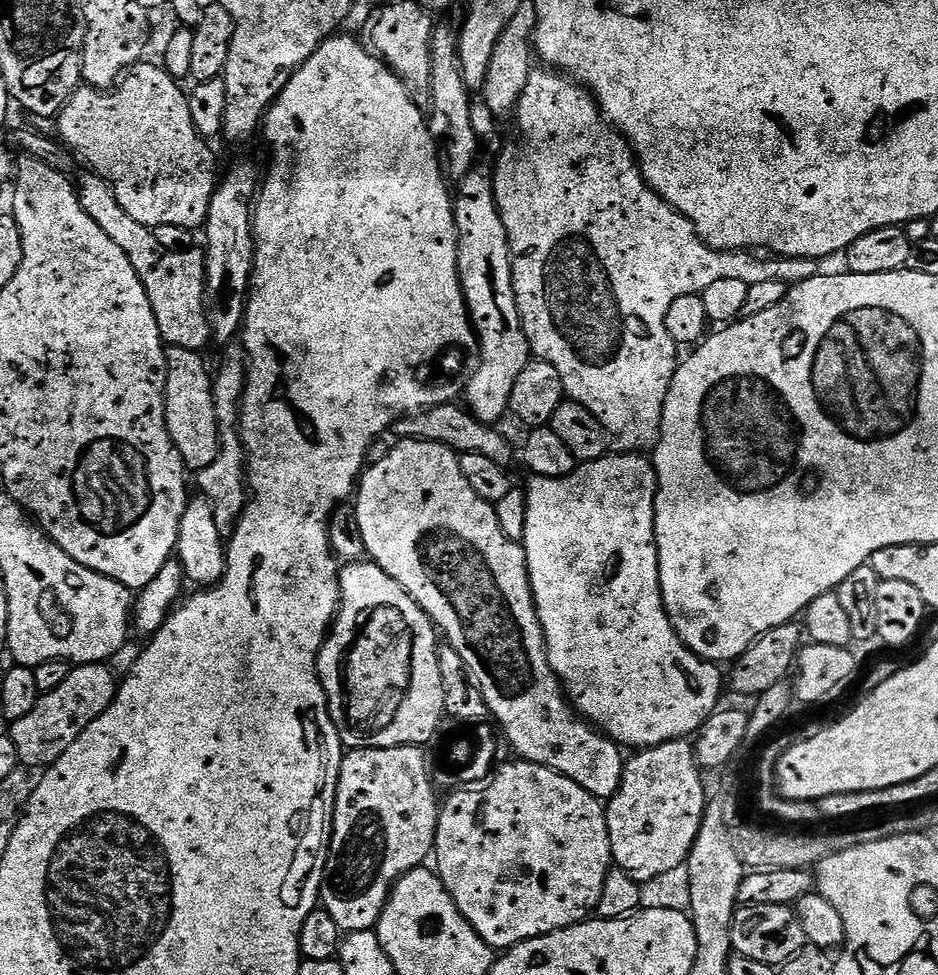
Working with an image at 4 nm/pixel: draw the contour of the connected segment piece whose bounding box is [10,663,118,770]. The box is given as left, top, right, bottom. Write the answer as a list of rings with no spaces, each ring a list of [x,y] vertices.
[[[107,663],[77,664],[69,671],[66,682],[58,690],[41,695],[39,702],[26,714],[26,718],[11,721],[10,735],[18,750],[18,758],[25,769],[47,770],[78,742],[82,730],[90,726],[116,700],[118,676],[108,669]]]

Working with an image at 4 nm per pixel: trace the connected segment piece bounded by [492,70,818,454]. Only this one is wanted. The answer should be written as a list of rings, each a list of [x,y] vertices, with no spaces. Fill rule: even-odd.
[[[533,70],[516,103],[514,121],[516,120],[517,126],[520,127],[520,136],[524,141],[521,144],[509,143],[500,152],[496,160],[498,161],[496,168],[494,167],[492,172],[496,205],[500,211],[502,226],[506,226],[512,255],[512,281],[518,302],[518,314],[522,318],[531,355],[537,360],[550,362],[550,366],[558,370],[558,378],[562,378],[565,397],[576,404],[586,406],[586,410],[590,410],[590,414],[594,414],[594,418],[602,422],[602,426],[608,431],[611,447],[617,453],[644,454],[655,449],[660,440],[662,410],[678,363],[678,355],[676,356],[678,345],[670,338],[670,330],[666,330],[666,314],[670,311],[670,302],[686,294],[702,294],[706,286],[719,282],[722,278],[739,278],[748,285],[783,280],[785,284],[791,286],[817,275],[818,264],[817,261],[806,256],[763,260],[760,257],[763,255],[753,254],[748,250],[722,252],[719,248],[711,248],[709,244],[705,244],[703,238],[696,232],[695,224],[692,224],[675,205],[664,200],[644,180],[644,175],[640,173],[640,165],[636,163],[636,154],[632,151],[632,145],[605,120],[595,96],[571,76],[556,70],[546,71],[550,72]]]

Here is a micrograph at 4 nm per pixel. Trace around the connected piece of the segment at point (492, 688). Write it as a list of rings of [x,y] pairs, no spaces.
[[[401,439],[394,444],[396,445],[376,465],[373,463],[361,475],[358,481],[358,491],[354,496],[354,515],[357,518],[358,528],[361,530],[365,550],[371,563],[376,564],[382,570],[386,570],[386,574],[390,574],[390,578],[394,578],[394,582],[398,582],[398,586],[402,586],[402,590],[406,590],[406,594],[410,598],[414,598],[416,605],[432,619],[433,625],[442,633],[443,639],[451,644],[454,650],[458,650],[458,654],[462,654],[462,662],[466,662],[473,680],[480,688],[480,693],[486,702],[491,719],[493,721],[496,719],[500,723],[505,738],[512,743],[513,750],[517,752],[515,755],[519,759],[526,760],[529,764],[546,766],[550,770],[560,772],[566,778],[578,782],[578,786],[585,788],[590,795],[595,796],[601,802],[611,800],[612,795],[616,793],[622,782],[622,774],[626,763],[625,753],[620,745],[613,743],[609,737],[604,735],[603,731],[597,730],[587,719],[577,715],[560,687],[560,680],[557,678],[556,672],[548,664],[548,651],[544,645],[544,631],[534,606],[523,543],[506,538],[502,534],[502,528],[498,526],[498,514],[495,507],[487,504],[478,494],[474,494],[470,482],[466,482],[466,474],[462,474],[460,456],[454,449],[447,448],[440,441]]]

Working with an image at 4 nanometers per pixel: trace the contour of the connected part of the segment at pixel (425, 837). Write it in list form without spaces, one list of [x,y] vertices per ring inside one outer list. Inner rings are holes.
[[[420,746],[410,748],[353,748],[347,753],[340,767],[340,777],[336,783],[336,802],[332,805],[330,813],[330,839],[328,841],[328,861],[324,867],[324,877],[320,887],[320,904],[334,922],[338,922],[341,933],[349,932],[371,932],[380,920],[382,910],[386,906],[388,896],[392,893],[393,886],[400,881],[408,872],[421,867],[424,859],[433,855],[436,846],[436,823],[440,817],[441,805],[436,804],[436,792],[432,789],[434,776],[428,773],[428,760],[424,757],[425,749]]]

